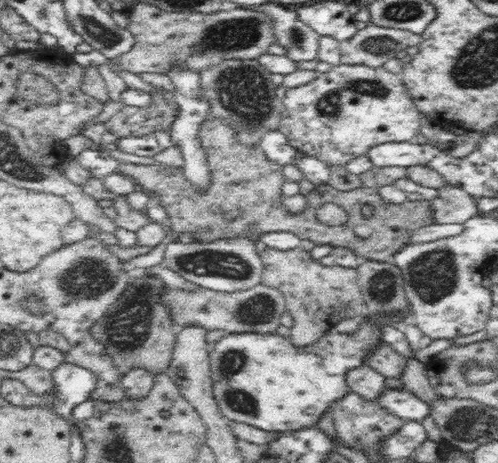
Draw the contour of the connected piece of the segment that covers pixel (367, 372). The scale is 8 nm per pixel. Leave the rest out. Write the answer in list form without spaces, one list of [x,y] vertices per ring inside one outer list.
[[[366,364],[348,370],[345,379],[350,392],[356,393],[368,401],[378,400],[382,396],[384,388],[387,387],[384,383],[385,376]]]

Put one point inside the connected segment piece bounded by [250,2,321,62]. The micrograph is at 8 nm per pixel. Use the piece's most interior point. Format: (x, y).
(301, 42)

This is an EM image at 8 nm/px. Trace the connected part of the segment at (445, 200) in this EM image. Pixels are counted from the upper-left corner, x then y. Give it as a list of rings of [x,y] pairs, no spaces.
[[[448,184],[436,190],[440,197],[430,201],[434,223],[463,225],[469,218],[478,215],[475,198],[464,190]]]

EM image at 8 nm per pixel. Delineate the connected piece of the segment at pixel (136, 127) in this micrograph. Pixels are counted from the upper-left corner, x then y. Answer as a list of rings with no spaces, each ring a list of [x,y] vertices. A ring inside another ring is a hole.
[[[156,88],[156,92],[150,94],[150,104],[148,107],[140,108],[126,105],[120,112],[111,117],[110,120],[104,124],[104,127],[118,139],[129,138],[130,136],[146,136],[146,134],[152,132],[169,129],[176,114],[171,104],[163,97],[164,92],[166,92],[166,90]]]

